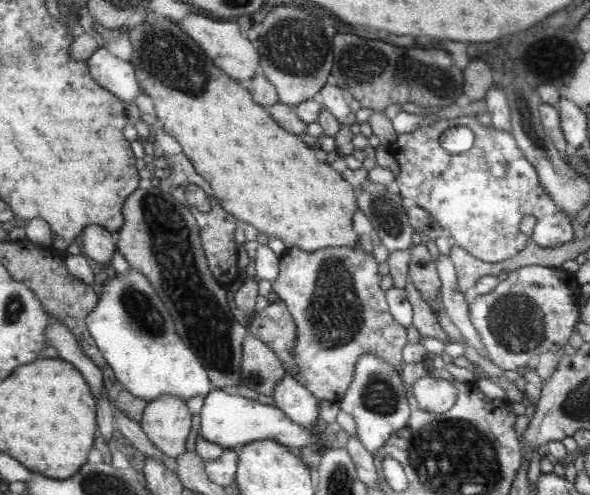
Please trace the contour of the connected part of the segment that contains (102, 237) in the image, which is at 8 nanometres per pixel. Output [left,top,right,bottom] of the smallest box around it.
[81,225,117,268]

